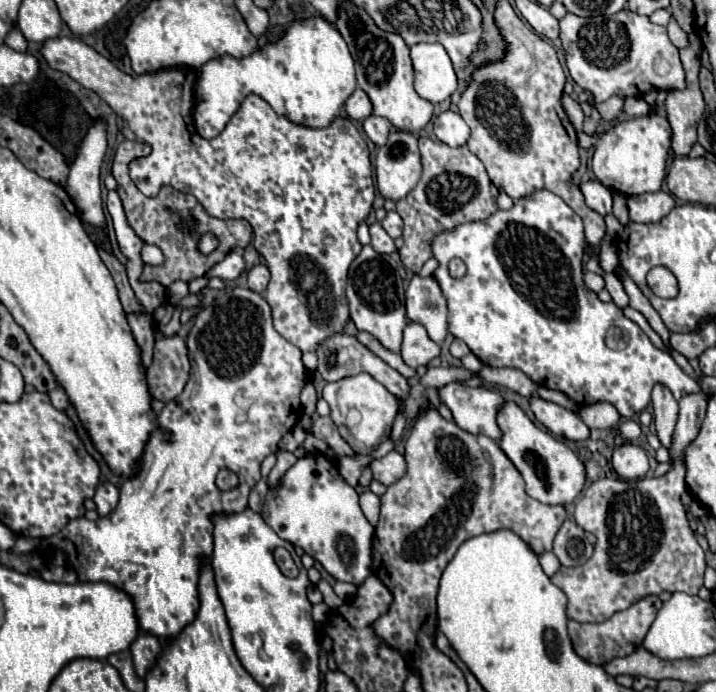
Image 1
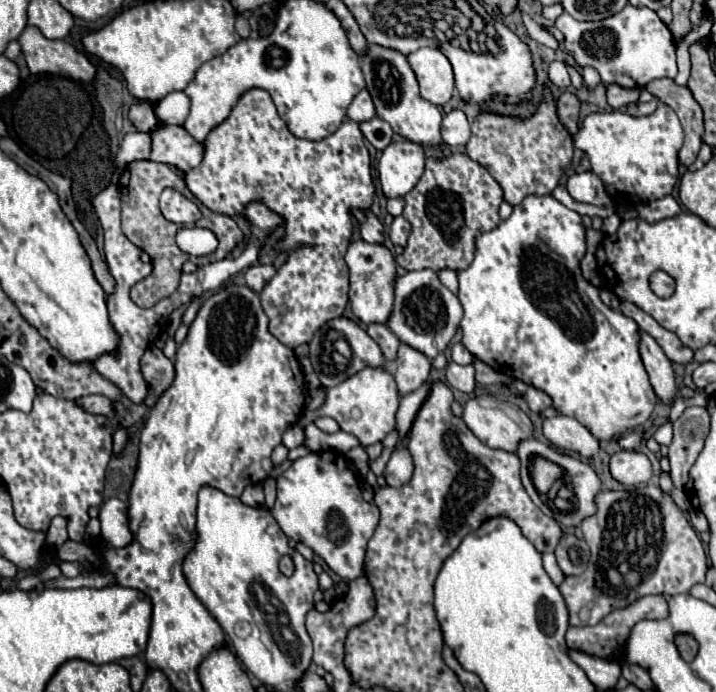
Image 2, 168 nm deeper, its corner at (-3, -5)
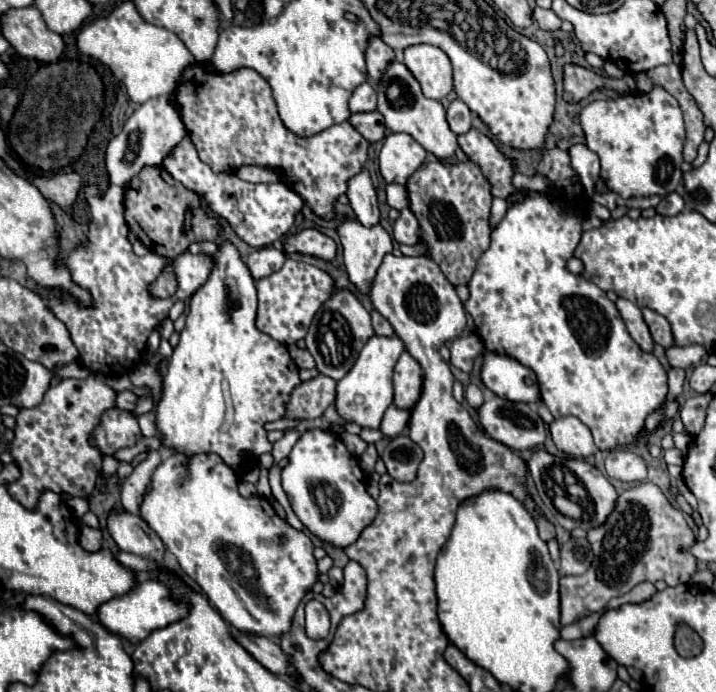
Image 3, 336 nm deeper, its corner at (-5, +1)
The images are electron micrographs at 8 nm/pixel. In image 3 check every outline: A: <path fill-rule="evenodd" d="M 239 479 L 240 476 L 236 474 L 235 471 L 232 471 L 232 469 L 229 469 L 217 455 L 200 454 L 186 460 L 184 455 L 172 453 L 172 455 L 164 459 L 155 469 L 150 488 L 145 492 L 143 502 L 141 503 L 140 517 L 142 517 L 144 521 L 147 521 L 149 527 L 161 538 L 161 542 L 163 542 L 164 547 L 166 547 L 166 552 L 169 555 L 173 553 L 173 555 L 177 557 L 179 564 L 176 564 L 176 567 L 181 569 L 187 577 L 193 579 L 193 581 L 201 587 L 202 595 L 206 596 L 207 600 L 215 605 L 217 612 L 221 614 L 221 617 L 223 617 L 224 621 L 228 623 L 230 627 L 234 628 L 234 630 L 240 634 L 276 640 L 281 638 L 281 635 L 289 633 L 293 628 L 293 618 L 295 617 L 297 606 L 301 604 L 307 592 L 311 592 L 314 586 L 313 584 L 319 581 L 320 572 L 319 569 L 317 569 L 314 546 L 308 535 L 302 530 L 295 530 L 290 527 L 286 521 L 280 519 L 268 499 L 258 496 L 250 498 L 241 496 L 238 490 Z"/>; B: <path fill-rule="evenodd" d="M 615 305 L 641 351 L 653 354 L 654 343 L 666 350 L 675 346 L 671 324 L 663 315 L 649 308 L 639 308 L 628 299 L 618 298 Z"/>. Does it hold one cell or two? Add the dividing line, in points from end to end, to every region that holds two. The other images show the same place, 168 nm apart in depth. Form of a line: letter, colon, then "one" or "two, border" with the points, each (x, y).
A: one
B: two, border (642, 308), (642, 317), (654, 342)

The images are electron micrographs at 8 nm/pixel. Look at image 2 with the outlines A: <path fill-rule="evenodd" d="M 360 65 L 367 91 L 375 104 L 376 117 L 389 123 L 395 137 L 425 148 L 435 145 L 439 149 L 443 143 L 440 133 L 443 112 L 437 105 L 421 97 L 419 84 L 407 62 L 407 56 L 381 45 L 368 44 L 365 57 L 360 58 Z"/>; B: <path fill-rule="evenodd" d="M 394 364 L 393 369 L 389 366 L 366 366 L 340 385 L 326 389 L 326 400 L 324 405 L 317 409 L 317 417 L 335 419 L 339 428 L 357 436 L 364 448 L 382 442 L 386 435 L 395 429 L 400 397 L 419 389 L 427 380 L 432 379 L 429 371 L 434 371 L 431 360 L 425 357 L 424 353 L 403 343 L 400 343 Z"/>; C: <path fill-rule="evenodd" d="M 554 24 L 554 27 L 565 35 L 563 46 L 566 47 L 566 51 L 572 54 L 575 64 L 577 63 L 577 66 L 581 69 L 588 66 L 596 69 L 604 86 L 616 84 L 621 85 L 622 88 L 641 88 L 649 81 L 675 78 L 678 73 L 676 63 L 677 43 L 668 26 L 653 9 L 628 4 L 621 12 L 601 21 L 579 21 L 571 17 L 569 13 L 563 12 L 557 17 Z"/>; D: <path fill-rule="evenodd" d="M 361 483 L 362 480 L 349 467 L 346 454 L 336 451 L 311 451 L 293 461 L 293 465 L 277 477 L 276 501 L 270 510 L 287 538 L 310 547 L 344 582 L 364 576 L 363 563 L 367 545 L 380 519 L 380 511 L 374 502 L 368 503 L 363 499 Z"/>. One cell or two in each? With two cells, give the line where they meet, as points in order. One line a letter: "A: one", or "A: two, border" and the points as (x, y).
A: one
B: two, border (393, 369), (393, 378), (400, 396)
C: one
D: one

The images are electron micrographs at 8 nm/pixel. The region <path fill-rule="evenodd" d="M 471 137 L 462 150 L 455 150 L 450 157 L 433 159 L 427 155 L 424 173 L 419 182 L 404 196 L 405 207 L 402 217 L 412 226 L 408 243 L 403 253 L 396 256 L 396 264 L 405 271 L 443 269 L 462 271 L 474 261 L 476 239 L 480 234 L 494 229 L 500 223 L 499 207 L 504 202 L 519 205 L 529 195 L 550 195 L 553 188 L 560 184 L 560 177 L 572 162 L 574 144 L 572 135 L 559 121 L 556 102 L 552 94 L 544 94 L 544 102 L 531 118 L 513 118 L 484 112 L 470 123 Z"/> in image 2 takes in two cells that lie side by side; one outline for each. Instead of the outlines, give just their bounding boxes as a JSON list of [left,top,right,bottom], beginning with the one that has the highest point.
[[462,94,572,205],[395,150,504,272]]

